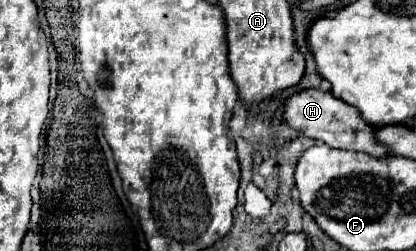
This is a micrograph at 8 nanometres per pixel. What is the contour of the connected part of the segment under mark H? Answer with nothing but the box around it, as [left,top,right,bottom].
[283,88,385,156]

